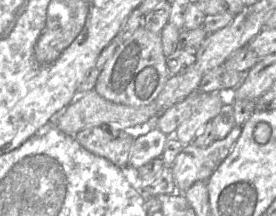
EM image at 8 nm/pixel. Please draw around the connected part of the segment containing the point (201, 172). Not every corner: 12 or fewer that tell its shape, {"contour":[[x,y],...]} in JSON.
{"contour":[[240,134],[206,148],[183,146],[171,165],[176,193],[207,181]]}

